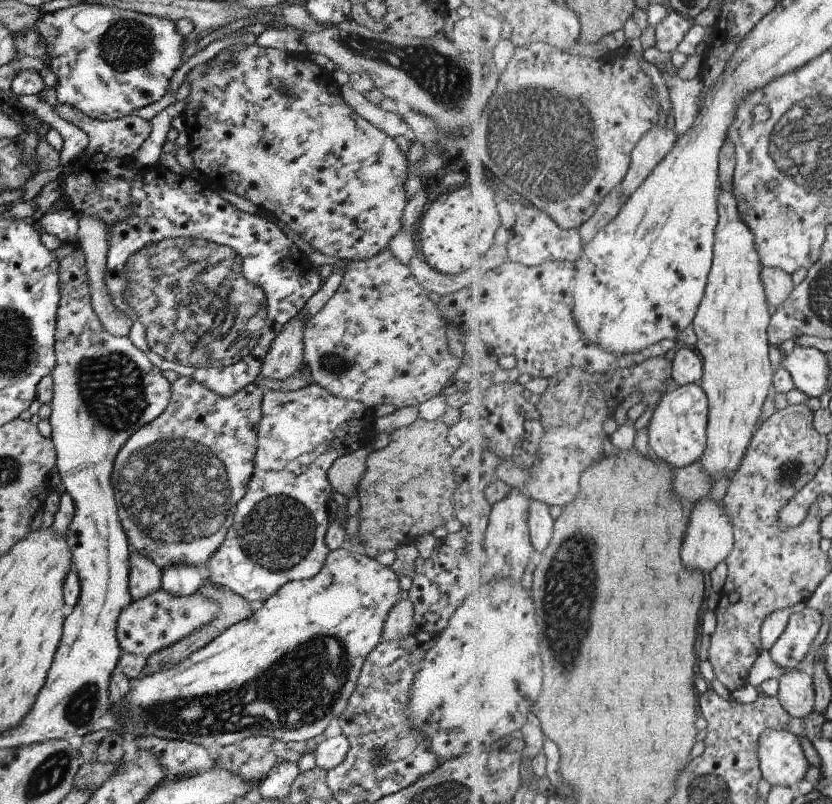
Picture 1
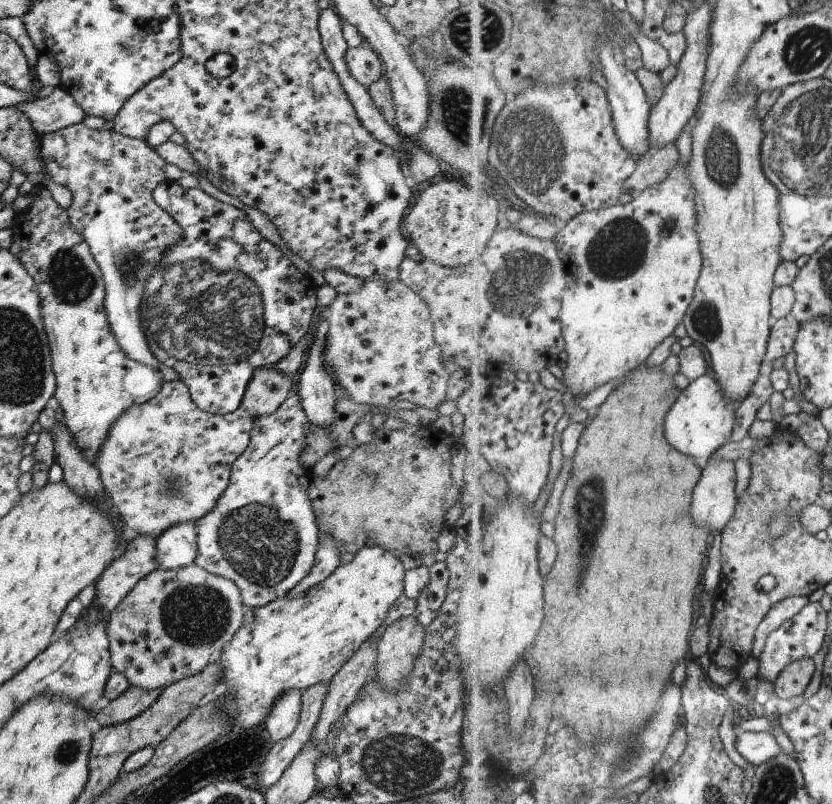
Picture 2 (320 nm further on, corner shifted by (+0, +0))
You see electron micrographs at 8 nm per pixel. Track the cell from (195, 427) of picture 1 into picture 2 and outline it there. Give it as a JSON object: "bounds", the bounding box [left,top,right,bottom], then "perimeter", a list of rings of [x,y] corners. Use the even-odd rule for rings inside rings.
{"bounds":[92,381,254,538],"perimeter":[[[181,381],[163,382],[160,389],[149,400],[143,401],[141,404],[132,404],[126,408],[126,411],[116,418],[107,429],[107,434],[96,452],[96,457],[92,463],[98,470],[102,490],[109,500],[112,508],[118,514],[122,524],[134,530],[137,535],[147,535],[157,538],[158,534],[172,524],[182,523],[185,521],[195,522],[200,516],[206,515],[215,504],[215,501],[222,495],[228,485],[228,478],[230,477],[230,470],[232,462],[243,452],[247,446],[250,437],[250,430],[254,418],[243,407],[237,407],[233,412],[226,415],[212,415],[196,407],[192,402],[187,387]]]}

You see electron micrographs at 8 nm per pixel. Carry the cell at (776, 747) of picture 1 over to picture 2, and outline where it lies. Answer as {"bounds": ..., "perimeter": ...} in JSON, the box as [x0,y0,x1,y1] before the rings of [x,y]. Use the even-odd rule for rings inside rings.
{"bounds":[735,731,780,766],"perimeter":[[[745,731],[736,737],[735,749],[752,765],[759,766],[780,752],[779,742],[768,731]]]}

